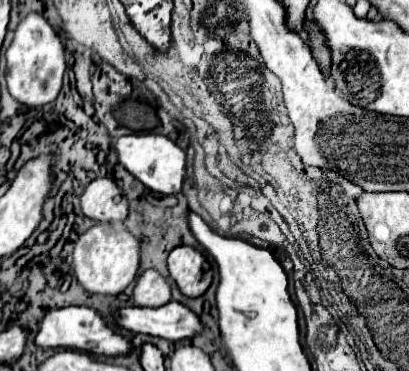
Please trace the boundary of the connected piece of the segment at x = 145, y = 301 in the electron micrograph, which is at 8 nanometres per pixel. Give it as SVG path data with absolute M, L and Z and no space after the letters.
M145 270L133 290L137 306L159 308L171 300L171 286L157 270Z

